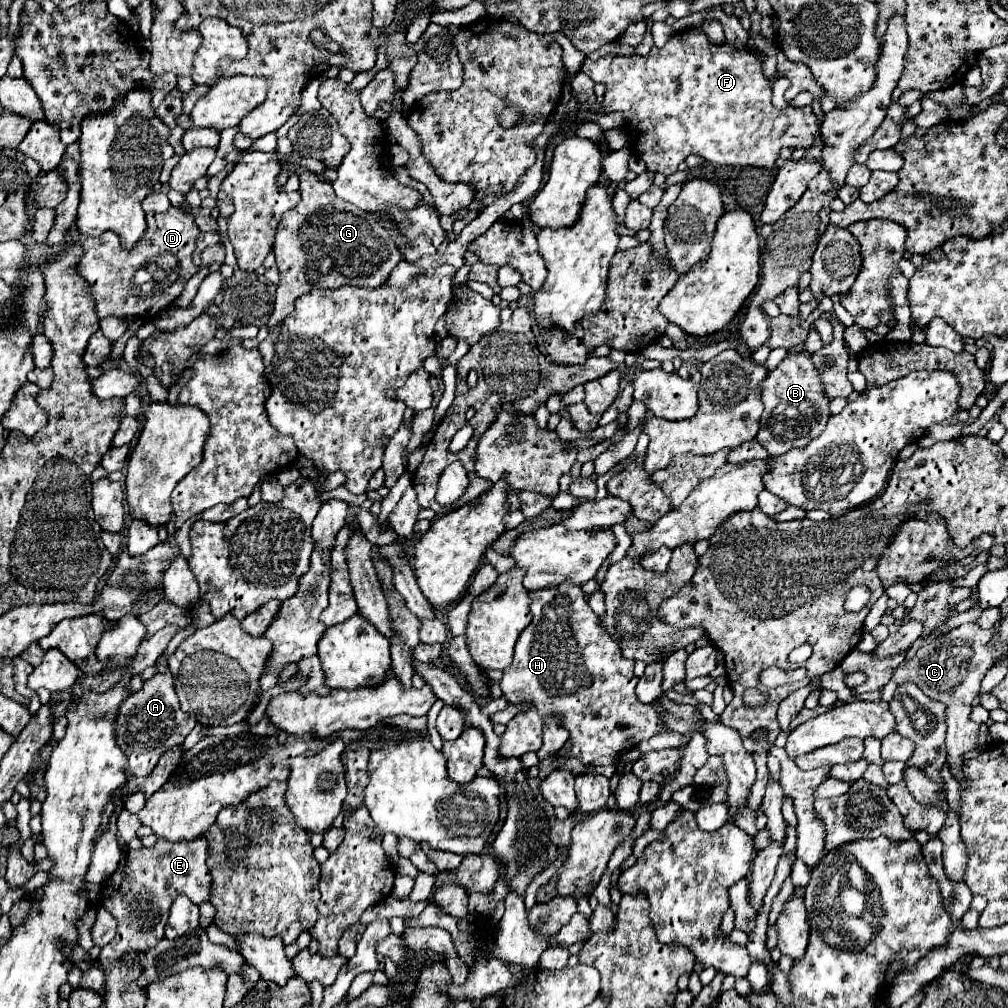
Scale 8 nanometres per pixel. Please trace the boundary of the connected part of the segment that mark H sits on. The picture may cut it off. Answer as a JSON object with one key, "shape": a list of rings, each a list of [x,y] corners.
{"shape":[[[565,581],[557,587],[531,591],[531,613],[533,621],[525,631],[519,635],[515,643],[515,657],[511,667],[503,671],[503,679],[499,683],[503,695],[509,703],[523,703],[527,701],[531,707],[525,713],[515,715],[507,723],[507,731],[501,735],[499,753],[505,757],[521,757],[527,751],[539,751],[541,745],[541,729],[543,717],[547,715],[561,715],[563,727],[571,733],[571,753],[569,757],[581,759],[583,765],[589,765],[593,759],[603,755],[623,755],[635,749],[637,743],[653,737],[659,731],[669,731],[655,709],[655,703],[643,705],[635,697],[637,677],[633,675],[633,661],[621,655],[619,643],[607,635],[607,631],[599,625],[599,617],[591,611],[581,587]]]}

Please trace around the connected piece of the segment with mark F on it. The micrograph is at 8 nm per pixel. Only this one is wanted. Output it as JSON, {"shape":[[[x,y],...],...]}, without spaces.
{"shape":[[[695,27],[695,29],[683,29],[683,31],[677,31],[663,49],[657,49],[653,47],[649,57],[639,57],[639,55],[631,55],[631,57],[603,57],[603,59],[597,59],[597,61],[591,61],[587,59],[581,67],[581,71],[591,77],[595,83],[603,83],[605,85],[605,99],[601,103],[601,111],[603,113],[613,113],[613,111],[621,111],[625,115],[625,129],[629,133],[629,137],[633,139],[631,141],[631,149],[637,153],[637,157],[643,159],[643,163],[647,165],[649,171],[655,171],[655,173],[663,173],[663,175],[671,175],[677,171],[679,163],[687,159],[687,155],[699,155],[711,163],[719,163],[719,165],[737,165],[737,167],[765,167],[765,169],[771,169],[775,165],[775,159],[779,155],[779,149],[781,147],[795,147],[795,149],[807,149],[815,143],[816,136],[820,135],[821,125],[818,122],[817,117],[812,111],[811,106],[805,106],[801,108],[787,107],[779,109],[771,105],[771,81],[763,75],[763,65],[759,61],[759,57],[755,57],[755,53],[751,49],[743,49],[739,51],[737,47],[731,47],[727,43],[723,45],[715,45],[707,39],[707,35],[703,33],[703,29]]]}

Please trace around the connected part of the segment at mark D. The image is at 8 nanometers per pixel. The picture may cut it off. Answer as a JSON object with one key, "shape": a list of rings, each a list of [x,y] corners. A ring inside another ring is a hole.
{"shape":[[[171,207],[165,213],[149,213],[147,223],[149,227],[145,235],[131,251],[121,249],[119,239],[111,231],[101,237],[79,237],[85,255],[77,265],[77,273],[89,283],[91,295],[97,303],[97,315],[101,319],[109,315],[153,319],[181,295],[187,279],[201,269],[191,259],[199,227],[187,211]],[[139,273],[141,279],[137,277]]]}

